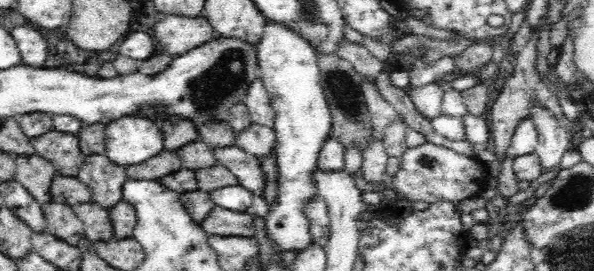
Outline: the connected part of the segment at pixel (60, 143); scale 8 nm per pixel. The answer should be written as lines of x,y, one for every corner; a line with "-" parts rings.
53,129
30,139
30,142
34,146
35,154
50,160
57,173
77,177
85,155
79,148
76,135

